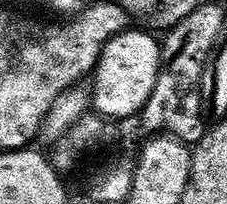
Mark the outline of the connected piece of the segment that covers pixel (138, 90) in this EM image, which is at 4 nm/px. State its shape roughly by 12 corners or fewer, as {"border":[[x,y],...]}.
{"border":[[125,31],[100,52],[95,112],[116,123],[144,110],[161,42]]}

